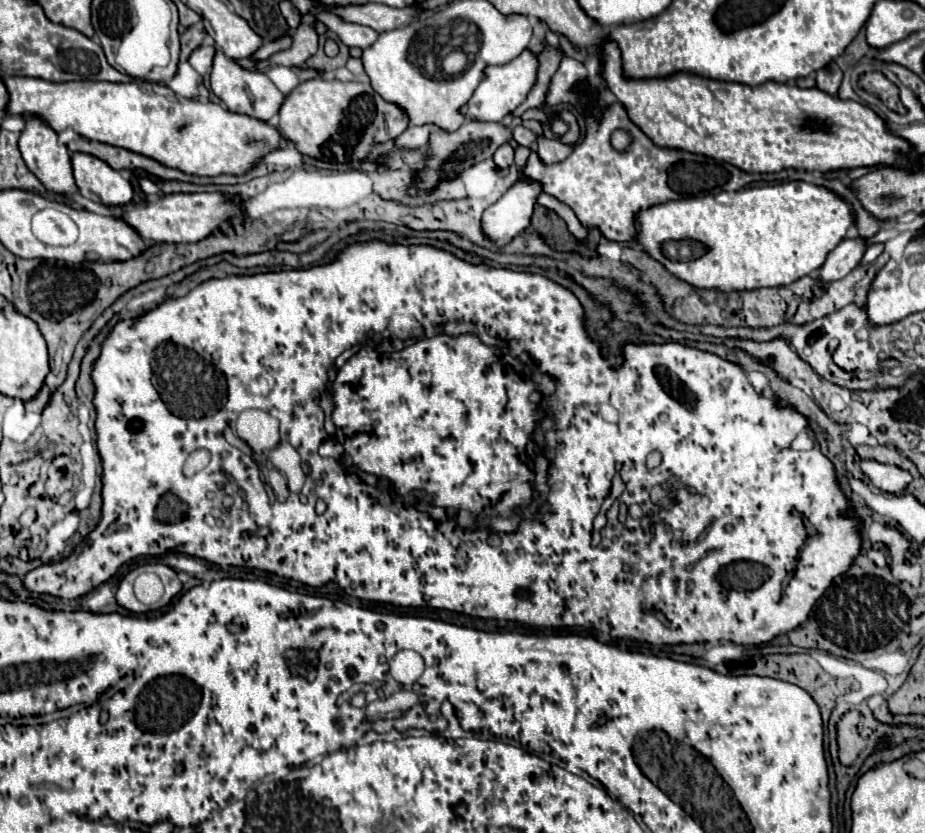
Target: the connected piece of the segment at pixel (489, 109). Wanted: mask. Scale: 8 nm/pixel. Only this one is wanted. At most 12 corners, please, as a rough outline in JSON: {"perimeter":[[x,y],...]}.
{"perimeter":[[530,50],[486,68],[460,108],[468,120],[500,122],[536,82]]}

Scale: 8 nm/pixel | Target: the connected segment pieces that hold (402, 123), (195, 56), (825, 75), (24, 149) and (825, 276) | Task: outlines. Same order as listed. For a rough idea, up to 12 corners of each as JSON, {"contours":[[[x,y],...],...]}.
{"contours":[[[314,78],[280,106],[304,156],[358,164],[408,118],[368,82]],[[204,42],[190,54],[190,66],[198,74],[212,68],[214,46]],[[834,62],[816,72],[822,92],[836,96],[842,70]],[[26,116],[20,152],[54,194],[78,192],[70,150],[40,118]],[[862,238],[842,240],[816,280],[828,284],[854,270],[866,250]]]}

